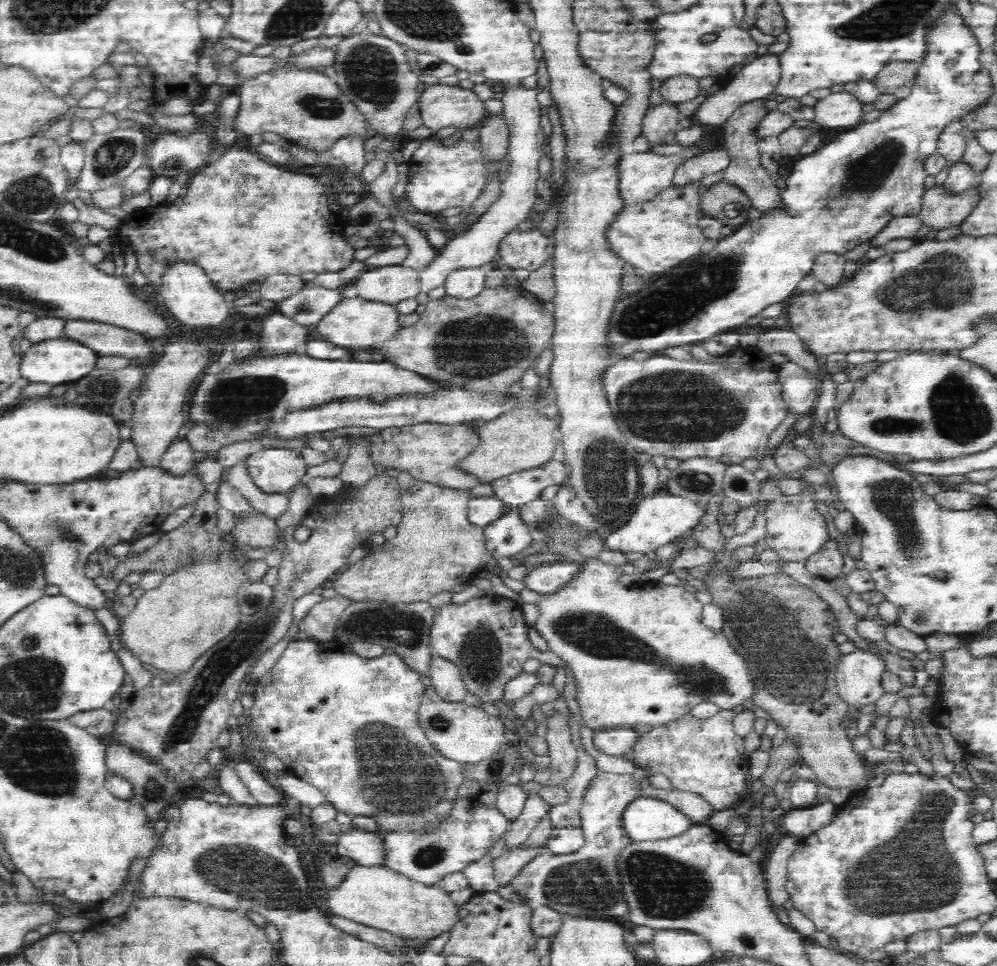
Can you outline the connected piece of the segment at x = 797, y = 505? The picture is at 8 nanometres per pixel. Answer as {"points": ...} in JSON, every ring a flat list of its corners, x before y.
{"points":[[803,493,797,496,783,495,766,508,766,541,779,558,788,563,804,563,828,540,827,524,814,507,814,502]]}

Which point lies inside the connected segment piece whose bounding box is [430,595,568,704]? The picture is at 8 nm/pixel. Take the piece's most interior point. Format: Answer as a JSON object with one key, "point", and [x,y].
{"point":[487,639]}

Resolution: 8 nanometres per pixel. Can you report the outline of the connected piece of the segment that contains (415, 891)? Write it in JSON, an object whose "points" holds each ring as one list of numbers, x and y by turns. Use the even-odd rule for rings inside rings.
{"points":[[382,863,374,866,356,864,349,868,336,886,329,887,324,898,324,904,332,915,384,930,397,937,434,939,442,933,449,932,451,926,460,919,457,916,458,908,450,895,437,885,416,882]]}

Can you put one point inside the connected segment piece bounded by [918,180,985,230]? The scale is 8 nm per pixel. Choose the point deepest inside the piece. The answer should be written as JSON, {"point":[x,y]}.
{"point":[940,210]}

